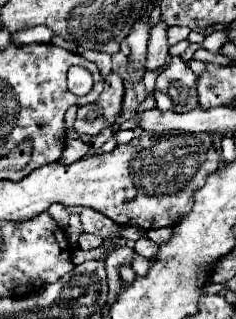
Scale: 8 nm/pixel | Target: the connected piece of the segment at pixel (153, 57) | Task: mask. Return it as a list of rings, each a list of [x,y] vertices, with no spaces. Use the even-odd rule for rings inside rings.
[[[159,22],[157,26],[153,26],[151,30],[151,38],[149,38],[149,48],[147,48],[147,62],[145,62],[145,70],[149,72],[157,72],[165,66],[167,62],[167,28],[163,26],[163,22]]]

